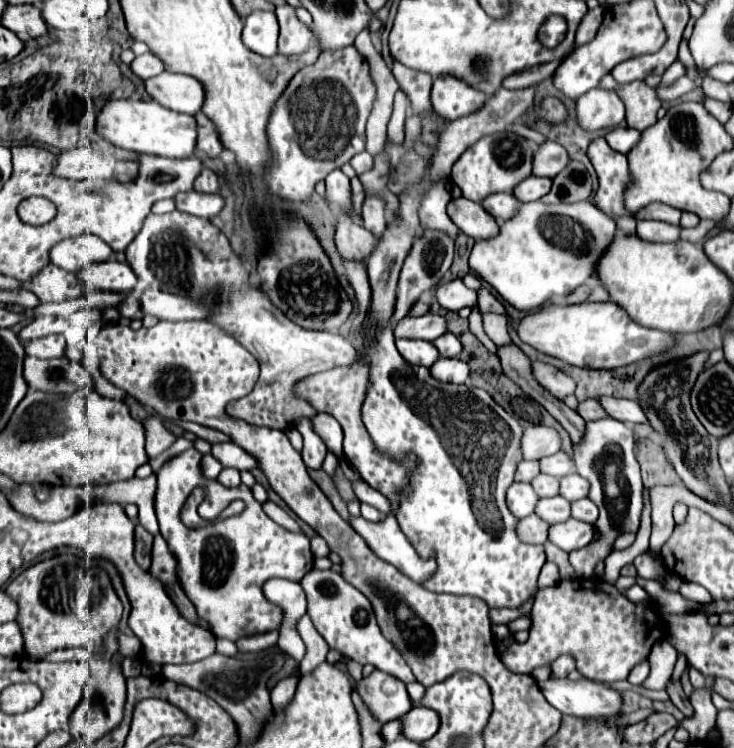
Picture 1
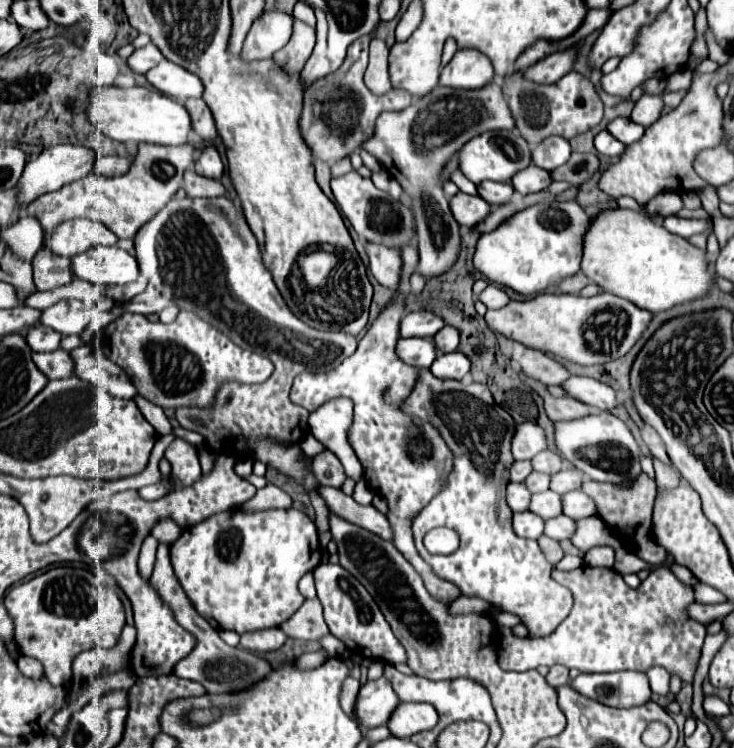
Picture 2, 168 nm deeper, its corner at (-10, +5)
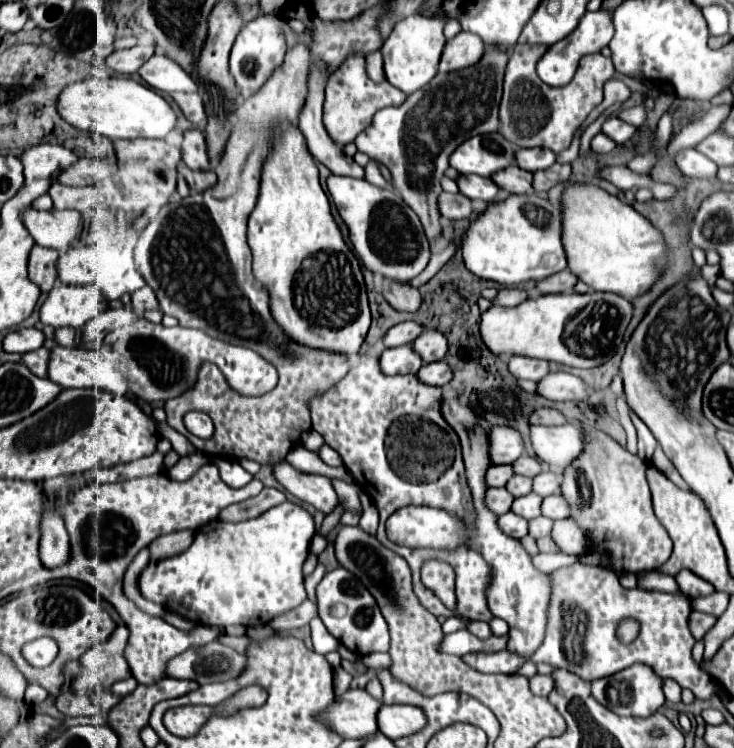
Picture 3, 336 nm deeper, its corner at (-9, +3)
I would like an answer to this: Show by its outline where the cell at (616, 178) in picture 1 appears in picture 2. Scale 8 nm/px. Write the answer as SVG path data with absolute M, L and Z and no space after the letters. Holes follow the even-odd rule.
M601 131L595 137L595 149L605 157L619 157L619 155L623 155L625 145L621 141L617 141L609 131Z

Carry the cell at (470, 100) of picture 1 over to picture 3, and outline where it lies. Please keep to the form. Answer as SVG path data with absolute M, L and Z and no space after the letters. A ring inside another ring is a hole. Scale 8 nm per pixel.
M458 33L454 39L450 39L444 47L442 59L440 59L440 73L452 73L466 67L476 65L484 57L484 43L474 33Z

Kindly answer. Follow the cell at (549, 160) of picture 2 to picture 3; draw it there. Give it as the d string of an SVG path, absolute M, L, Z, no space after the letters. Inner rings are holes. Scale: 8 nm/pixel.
M532 147L532 149L520 149L516 159L516 165L526 169L526 171L540 171L540 169L548 169L550 165L556 163L556 153L552 149L542 149L542 147Z

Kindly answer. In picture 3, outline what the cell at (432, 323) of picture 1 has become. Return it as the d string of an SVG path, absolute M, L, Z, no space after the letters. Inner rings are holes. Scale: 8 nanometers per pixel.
M404 321L394 325L386 335L384 335L384 345L386 347L398 347L398 345L410 345L414 343L414 339L424 331L424 327L420 323L414 321Z

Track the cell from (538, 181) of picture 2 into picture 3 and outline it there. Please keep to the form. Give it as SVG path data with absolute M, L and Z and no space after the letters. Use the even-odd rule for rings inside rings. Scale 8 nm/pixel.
M518 165L506 167L506 171L498 171L492 179L502 191L514 193L514 195L524 195L532 189L532 173L520 169Z

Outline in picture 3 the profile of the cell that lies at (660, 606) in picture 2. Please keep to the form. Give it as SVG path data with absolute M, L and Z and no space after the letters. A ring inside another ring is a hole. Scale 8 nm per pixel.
M576 563L572 567L552 573L554 599L550 605L550 619L544 643L532 653L532 657L514 657L508 661L508 651L496 653L468 653L464 655L470 667L482 673L516 673L524 663L548 663L558 669L568 669L584 681L610 677L634 663L644 663L658 677L670 677L680 687L688 687L696 699L708 699L714 695L714 679L692 657L696 639L692 637L688 619L692 613L690 599L682 593L624 589L618 575L606 567L594 567ZM622 619L636 619L640 623L640 635L632 643L622 643L616 635Z

